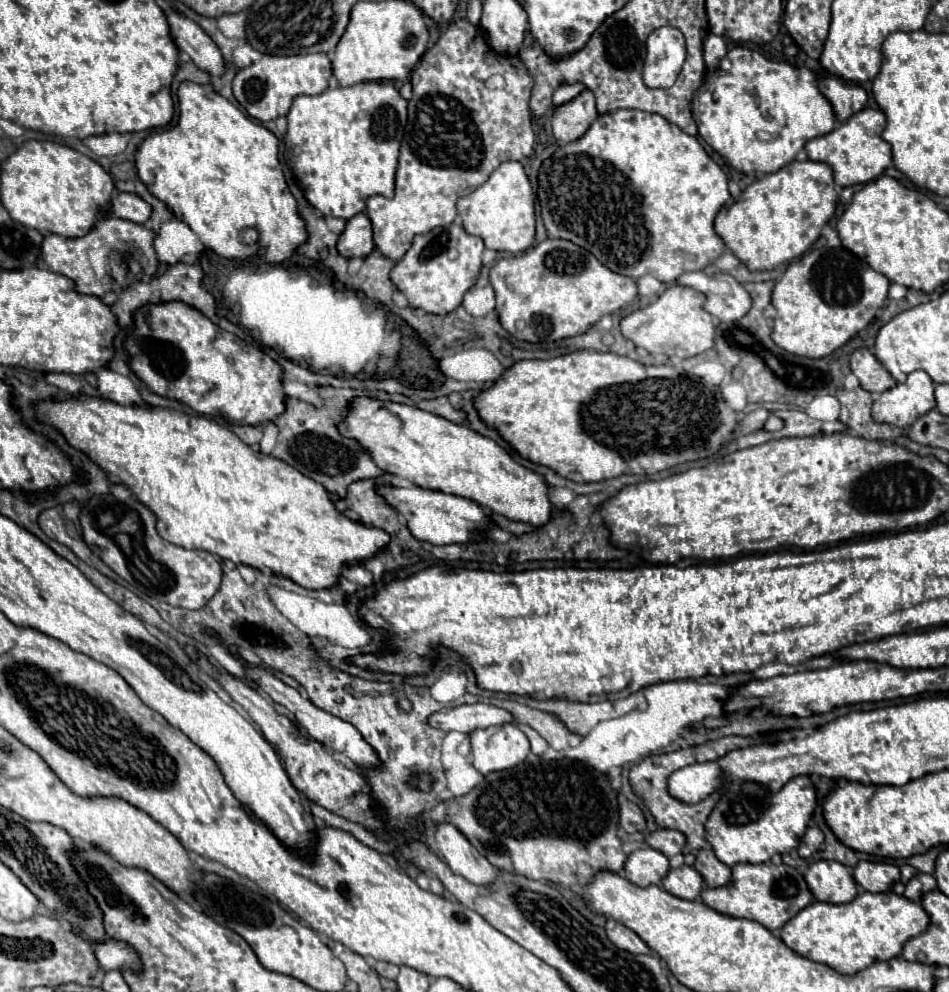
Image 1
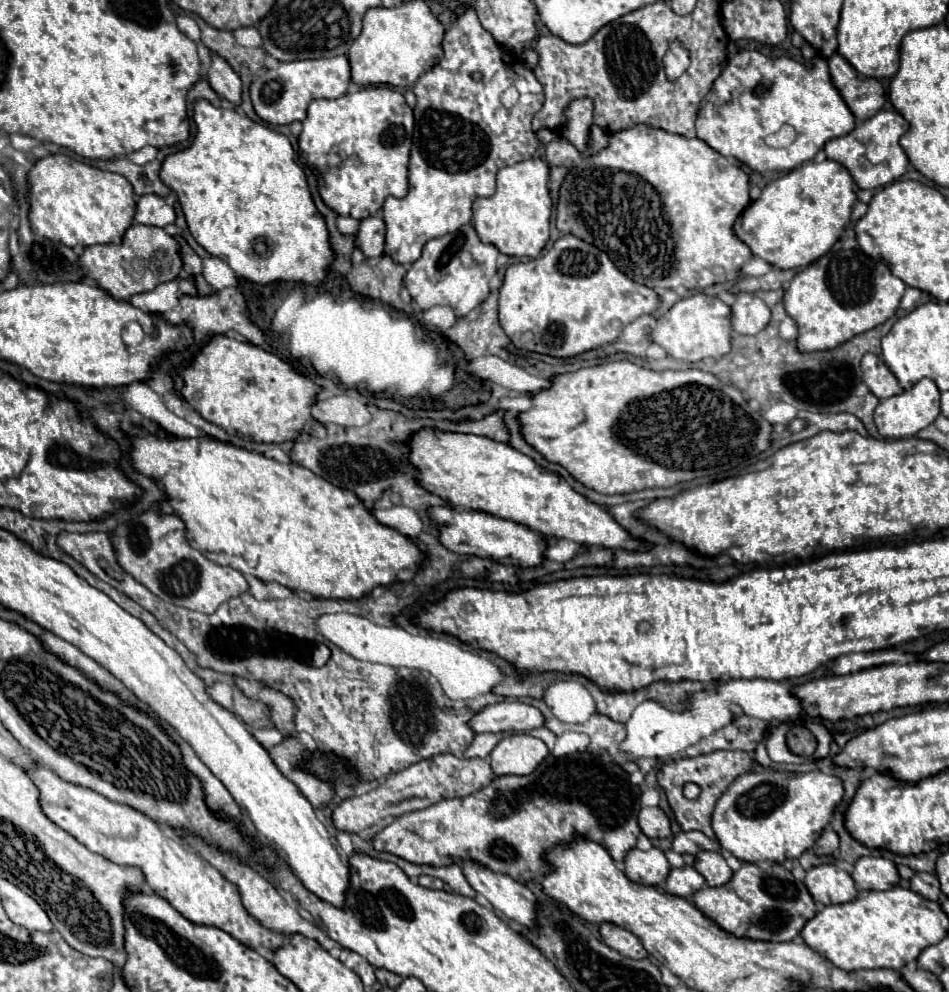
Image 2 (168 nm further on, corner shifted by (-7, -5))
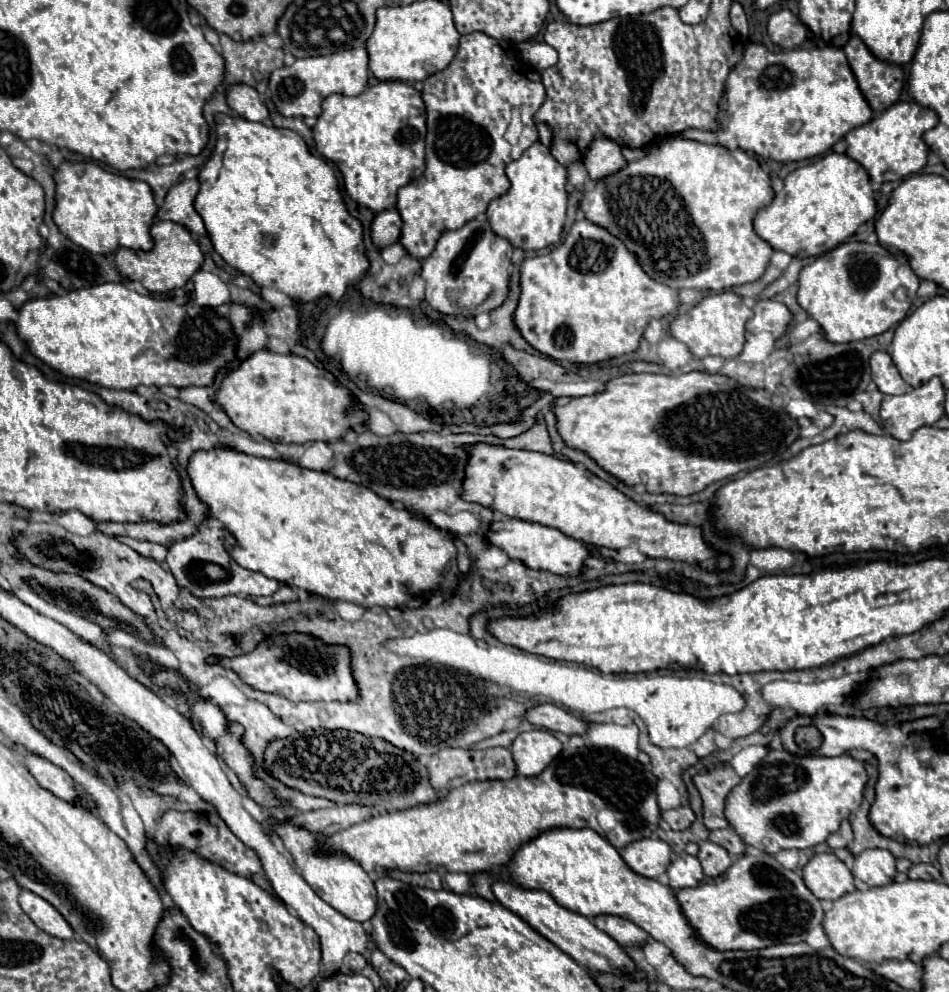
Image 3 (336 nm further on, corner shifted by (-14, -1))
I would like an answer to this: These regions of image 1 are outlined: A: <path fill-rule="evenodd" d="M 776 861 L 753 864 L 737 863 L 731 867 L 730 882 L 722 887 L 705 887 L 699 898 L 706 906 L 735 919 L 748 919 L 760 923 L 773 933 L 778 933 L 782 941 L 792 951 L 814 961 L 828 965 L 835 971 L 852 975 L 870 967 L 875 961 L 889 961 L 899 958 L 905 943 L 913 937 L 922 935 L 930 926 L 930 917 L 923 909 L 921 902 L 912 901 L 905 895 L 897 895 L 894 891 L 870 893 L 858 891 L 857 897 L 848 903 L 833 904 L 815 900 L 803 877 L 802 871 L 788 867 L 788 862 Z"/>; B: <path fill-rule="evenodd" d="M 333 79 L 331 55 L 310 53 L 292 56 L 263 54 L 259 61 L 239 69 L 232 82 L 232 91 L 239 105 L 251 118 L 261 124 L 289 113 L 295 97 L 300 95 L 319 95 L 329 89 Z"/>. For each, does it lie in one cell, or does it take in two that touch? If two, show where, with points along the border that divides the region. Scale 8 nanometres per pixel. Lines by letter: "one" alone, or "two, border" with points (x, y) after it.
A: two, border (814, 899), (802, 908), (778, 933)
B: one

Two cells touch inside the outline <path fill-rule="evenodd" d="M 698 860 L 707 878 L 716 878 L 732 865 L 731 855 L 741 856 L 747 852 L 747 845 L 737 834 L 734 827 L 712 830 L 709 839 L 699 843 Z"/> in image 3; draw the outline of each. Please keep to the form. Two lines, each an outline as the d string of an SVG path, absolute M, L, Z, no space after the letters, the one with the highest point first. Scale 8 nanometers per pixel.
M732 826L710 831L709 839L719 846L724 847L731 855L737 854L738 856L741 856L748 853L746 849L747 845Z
M710 839L699 843L699 846L700 852L698 852L697 858L700 865L702 865L705 877L716 878L716 876L726 872L729 866L732 865L731 854L724 847L710 841Z

